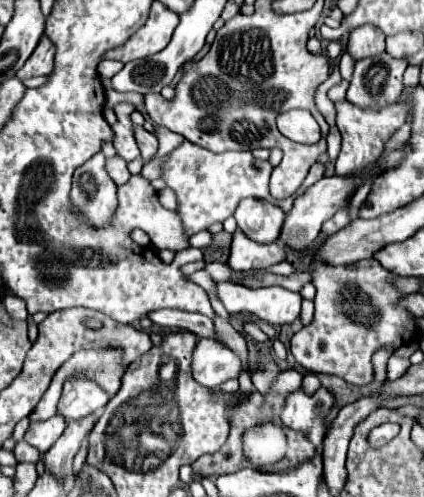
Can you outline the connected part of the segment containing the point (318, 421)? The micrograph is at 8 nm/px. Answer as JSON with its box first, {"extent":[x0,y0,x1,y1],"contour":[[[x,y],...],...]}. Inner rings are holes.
{"extent":[281,389,333,449],"contour":[[[301,389],[287,397],[287,403],[281,413],[283,427],[301,431],[307,441],[317,449],[327,431],[327,413],[333,405],[333,395],[325,389],[319,389],[313,397],[307,397]],[[321,403],[321,407],[317,407]]]}

